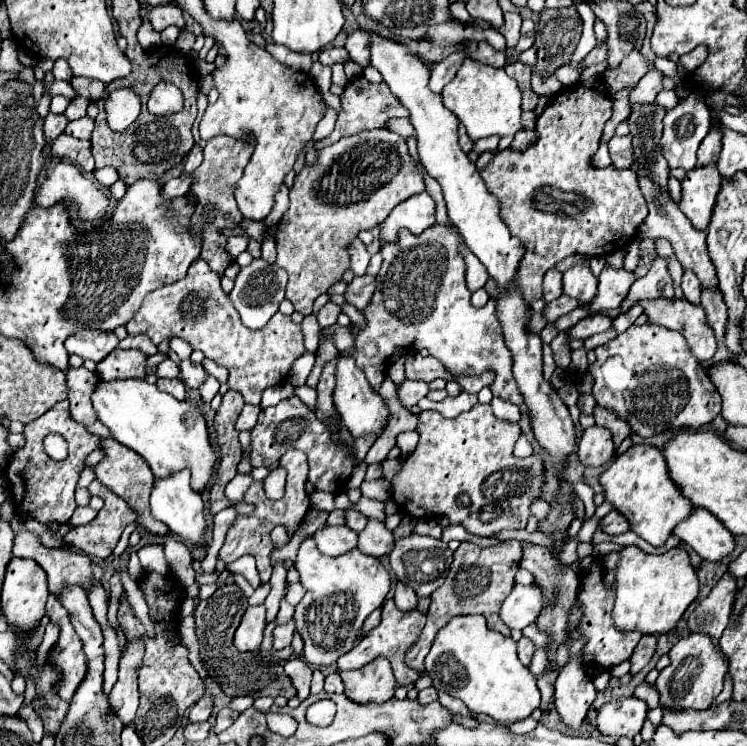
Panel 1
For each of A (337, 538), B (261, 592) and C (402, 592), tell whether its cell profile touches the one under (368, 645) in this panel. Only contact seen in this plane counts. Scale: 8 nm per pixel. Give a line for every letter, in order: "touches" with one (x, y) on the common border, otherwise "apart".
A: apart
B: apart
C: touches (401, 609)

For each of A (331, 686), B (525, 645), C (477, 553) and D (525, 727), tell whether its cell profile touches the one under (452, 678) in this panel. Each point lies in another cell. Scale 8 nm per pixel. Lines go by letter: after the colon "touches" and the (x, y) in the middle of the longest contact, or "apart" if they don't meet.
A: apart
B: touches (519, 658)
C: touches (457, 617)
D: touches (519, 720)

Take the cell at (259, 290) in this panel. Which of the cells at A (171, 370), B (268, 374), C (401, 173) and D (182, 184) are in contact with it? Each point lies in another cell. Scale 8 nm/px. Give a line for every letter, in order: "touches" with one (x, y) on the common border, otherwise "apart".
A: apart
B: touches (240, 316)
C: touches (287, 276)
D: apart

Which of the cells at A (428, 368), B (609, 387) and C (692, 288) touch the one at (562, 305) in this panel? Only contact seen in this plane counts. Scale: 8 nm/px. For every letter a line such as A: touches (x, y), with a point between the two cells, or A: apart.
A: apart
B: apart
C: apart

